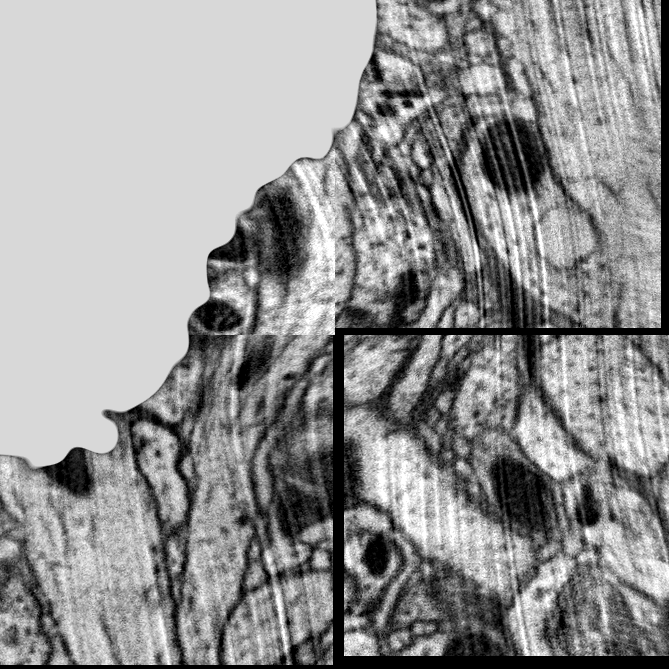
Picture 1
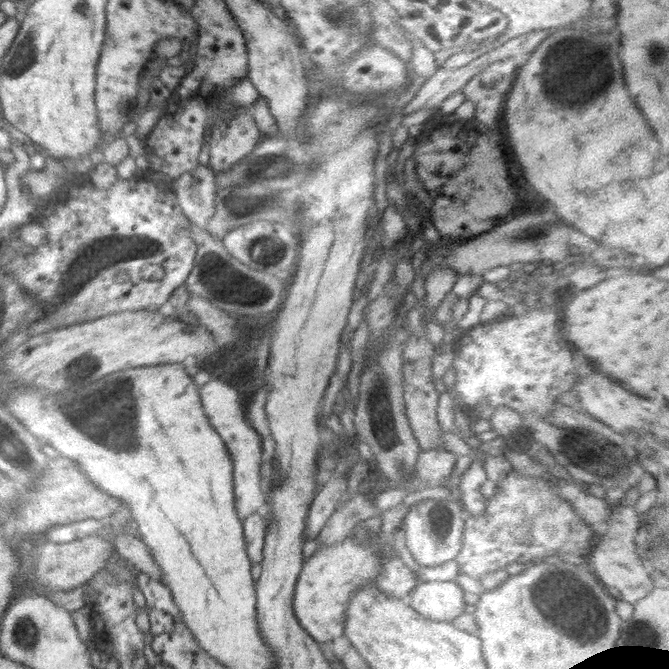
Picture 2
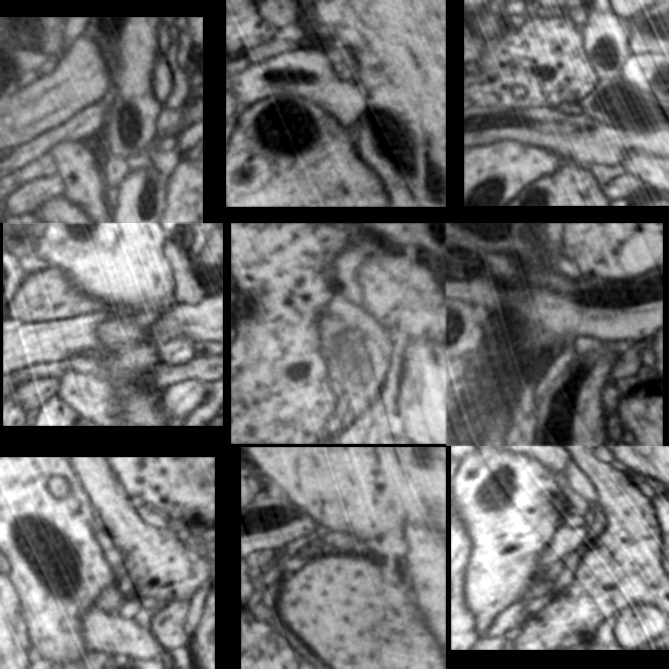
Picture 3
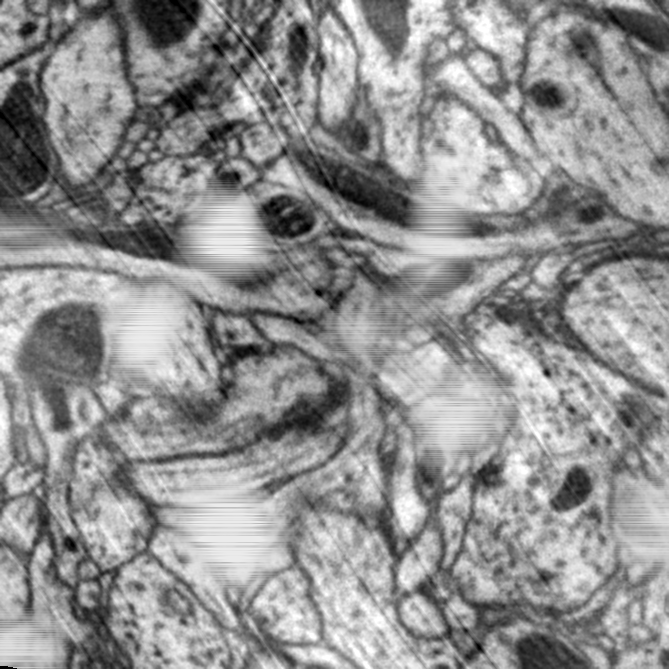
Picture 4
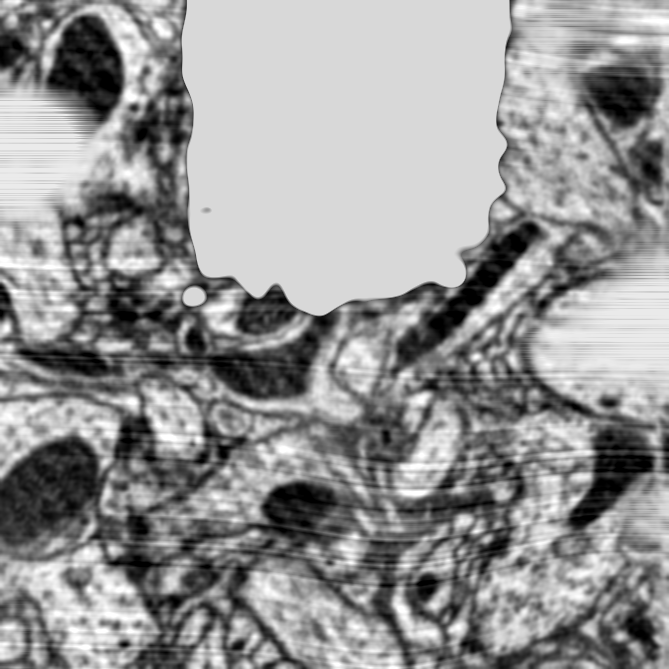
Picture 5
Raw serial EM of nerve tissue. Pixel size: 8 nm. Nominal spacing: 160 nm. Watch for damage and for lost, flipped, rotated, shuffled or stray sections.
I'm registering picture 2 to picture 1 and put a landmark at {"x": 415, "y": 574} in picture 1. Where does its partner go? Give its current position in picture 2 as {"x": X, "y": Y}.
{"x": 480, "y": 517}

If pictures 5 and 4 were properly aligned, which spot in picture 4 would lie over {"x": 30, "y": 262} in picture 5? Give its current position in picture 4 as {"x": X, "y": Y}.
{"x": 90, "y": 136}

